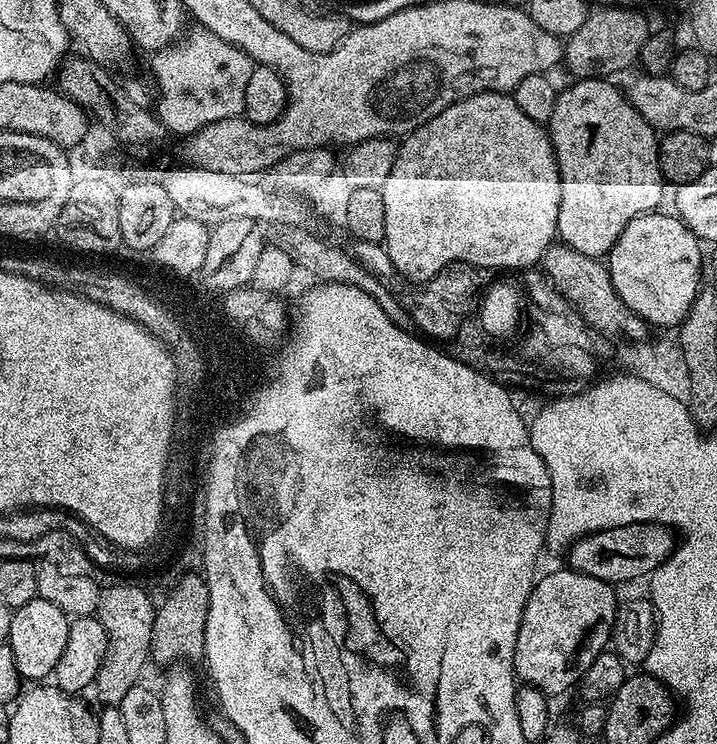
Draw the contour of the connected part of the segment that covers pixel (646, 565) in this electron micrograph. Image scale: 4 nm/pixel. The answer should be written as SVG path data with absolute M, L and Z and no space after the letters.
M627 524L617 528L601 528L589 531L567 549L567 567L573 572L581 572L613 586L621 586L627 580L639 576L651 577L652 572L672 553L678 543L673 529L663 524Z

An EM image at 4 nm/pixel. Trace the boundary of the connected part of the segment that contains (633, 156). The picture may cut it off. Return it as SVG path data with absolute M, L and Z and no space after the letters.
M577 79L572 83L576 84L557 95L554 114L546 125L560 175L556 235L565 246L578 250L580 256L604 258L634 218L657 211L663 205L660 203L664 200L666 181L660 172L660 142L657 129L649 126L627 95L612 85L611 79Z

